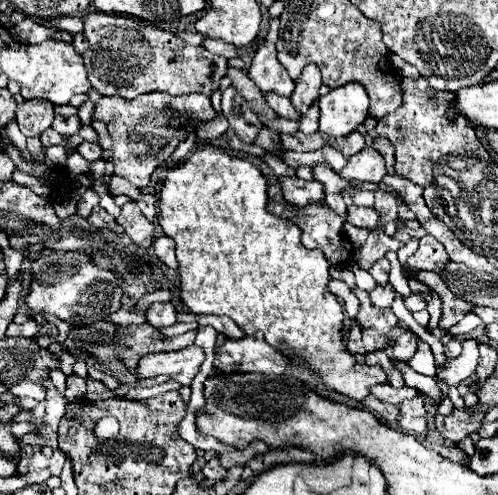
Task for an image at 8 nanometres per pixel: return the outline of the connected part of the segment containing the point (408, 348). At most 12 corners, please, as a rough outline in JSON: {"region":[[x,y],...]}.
{"region":[[403,328],[393,346],[395,358],[409,362],[419,336]]}

